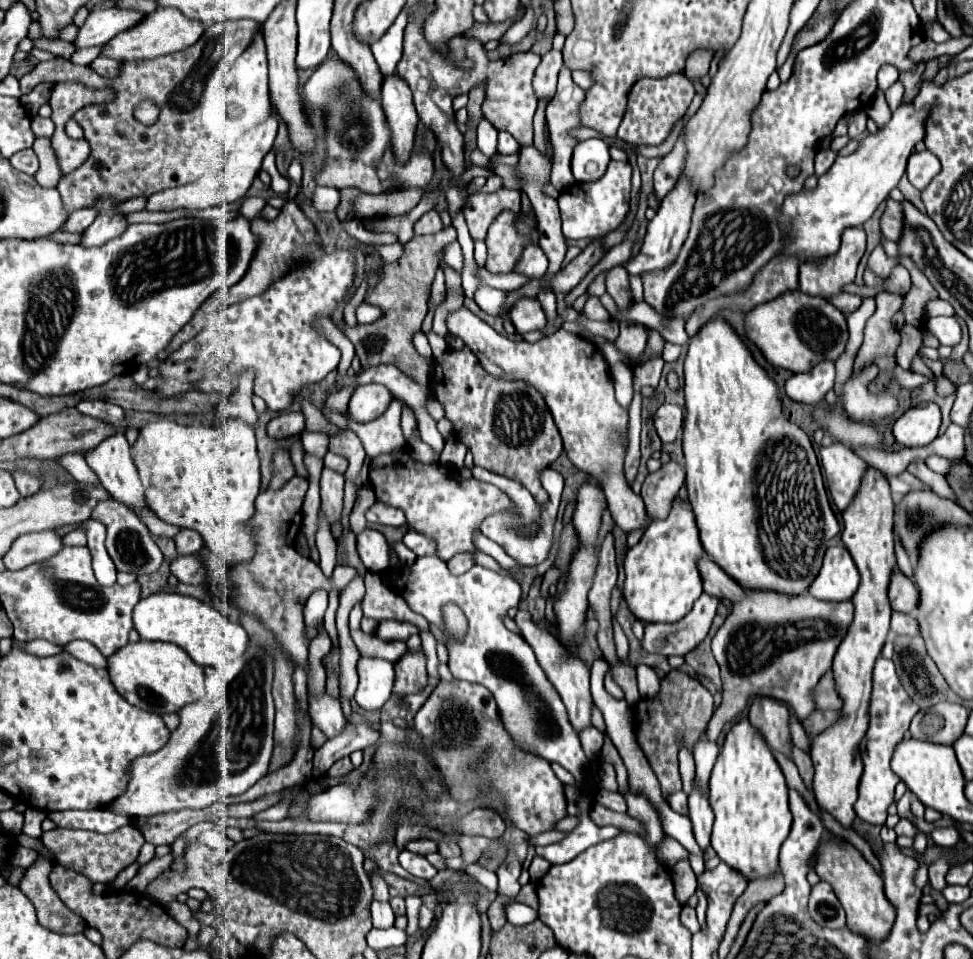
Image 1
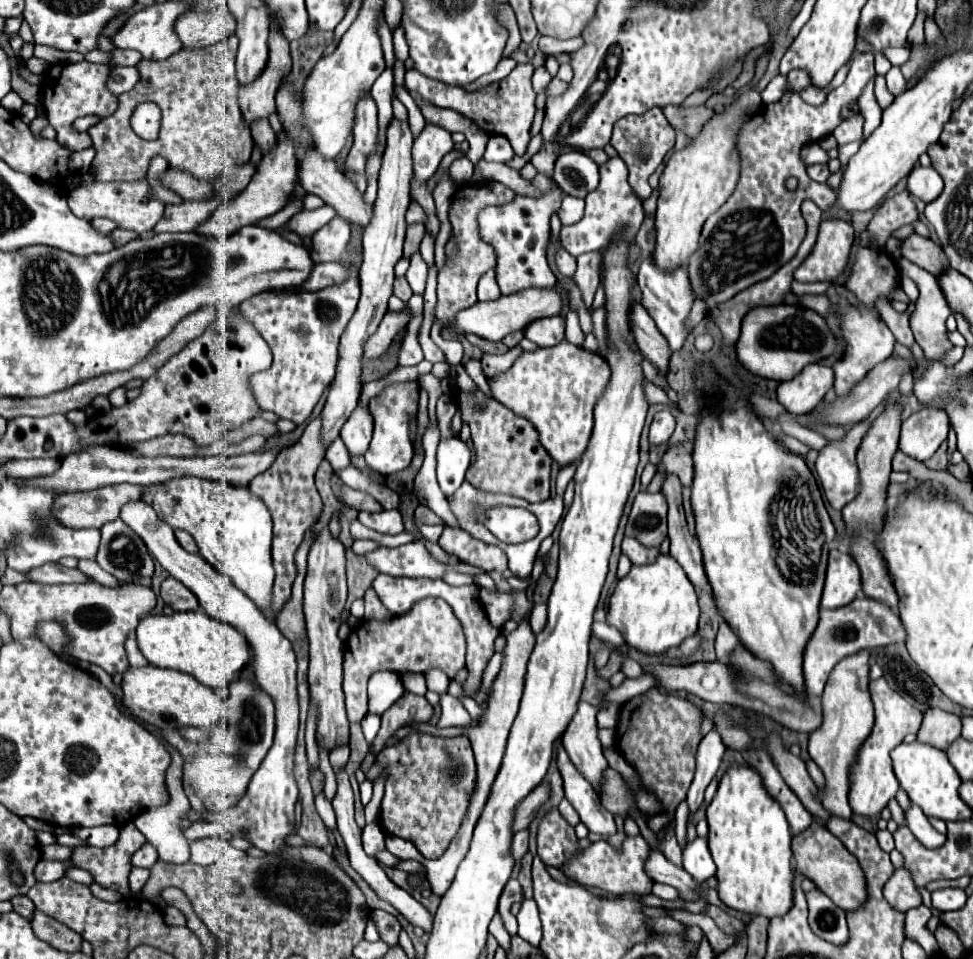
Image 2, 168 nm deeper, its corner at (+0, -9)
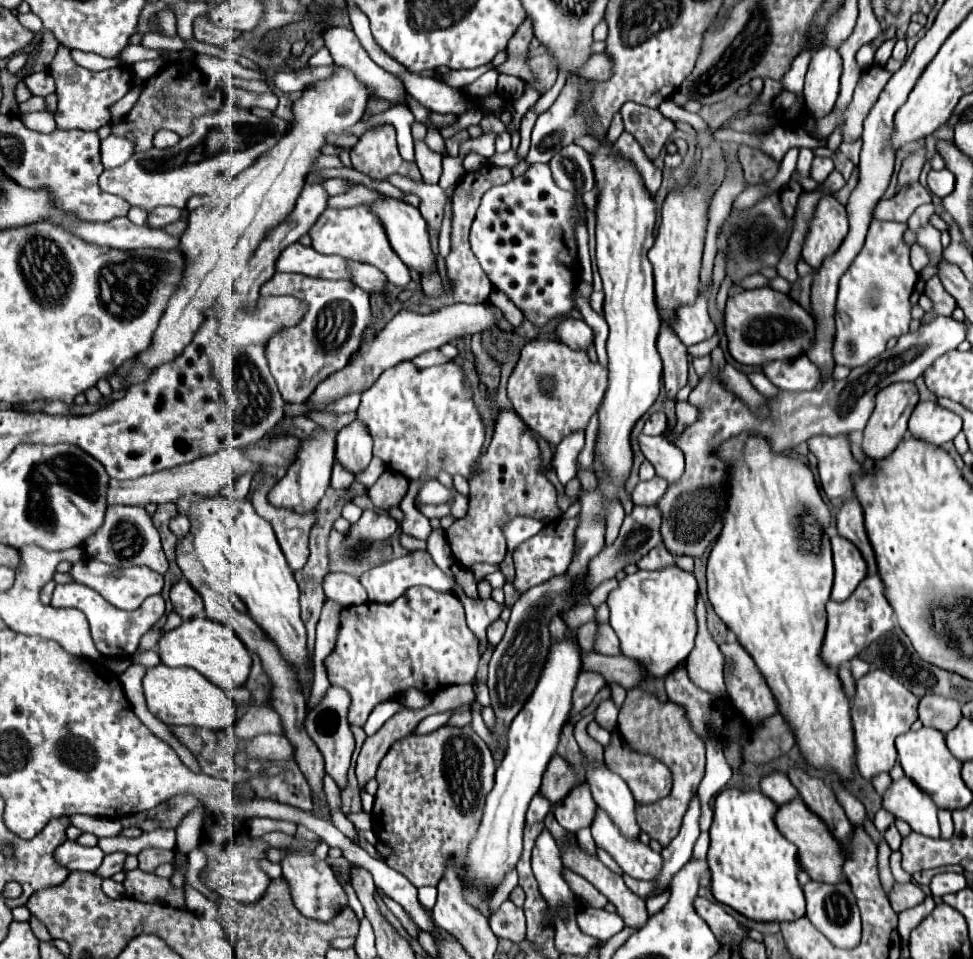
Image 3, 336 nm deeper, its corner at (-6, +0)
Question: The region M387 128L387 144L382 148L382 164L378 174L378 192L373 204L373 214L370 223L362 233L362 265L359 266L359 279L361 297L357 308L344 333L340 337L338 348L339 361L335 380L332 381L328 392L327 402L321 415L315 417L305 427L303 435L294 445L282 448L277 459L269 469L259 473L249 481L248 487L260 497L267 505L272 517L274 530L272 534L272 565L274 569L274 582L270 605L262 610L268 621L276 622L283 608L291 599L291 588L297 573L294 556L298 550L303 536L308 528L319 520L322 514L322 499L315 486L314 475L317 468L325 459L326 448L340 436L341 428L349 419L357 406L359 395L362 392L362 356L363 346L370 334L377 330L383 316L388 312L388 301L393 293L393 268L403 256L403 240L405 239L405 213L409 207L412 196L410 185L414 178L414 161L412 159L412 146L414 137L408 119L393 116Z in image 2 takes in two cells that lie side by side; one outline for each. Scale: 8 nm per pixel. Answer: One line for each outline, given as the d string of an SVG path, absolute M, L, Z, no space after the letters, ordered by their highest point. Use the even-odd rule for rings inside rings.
M393 116L387 128L387 144L382 148L382 164L378 174L378 192L373 204L373 214L370 223L362 233L362 265L359 266L359 279L361 286L361 297L357 308L349 324L346 325L344 333L340 337L338 348L339 361L335 380L332 381L328 392L327 402L321 411L324 429L324 447L340 436L341 428L349 419L352 411L357 406L359 395L362 392L362 356L363 346L369 339L370 334L377 330L383 316L388 312L388 301L393 293L394 275L393 268L397 261L403 256L403 240L405 239L405 213L409 207L412 196L410 185L414 178L414 161L412 159L412 146L414 137L408 119L400 119Z
M319 415L305 427L303 435L297 443L282 448L273 465L270 465L269 469L259 473L248 483L249 489L267 505L267 510L269 510L274 523L272 534L274 582L270 605L262 610L263 616L271 622L276 622L286 603L291 599L291 588L297 573L294 556L303 541L305 532L319 520L320 514L322 514L322 499L314 481L317 468L324 461L326 455L322 429L324 426L322 417Z

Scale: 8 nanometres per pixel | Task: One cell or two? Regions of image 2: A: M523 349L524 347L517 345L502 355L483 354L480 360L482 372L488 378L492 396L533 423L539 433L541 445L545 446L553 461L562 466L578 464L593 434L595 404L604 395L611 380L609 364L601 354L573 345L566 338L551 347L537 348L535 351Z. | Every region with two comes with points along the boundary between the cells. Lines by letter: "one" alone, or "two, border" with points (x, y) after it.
A: two, border (524, 352), (504, 371), (497, 372), (488, 378)

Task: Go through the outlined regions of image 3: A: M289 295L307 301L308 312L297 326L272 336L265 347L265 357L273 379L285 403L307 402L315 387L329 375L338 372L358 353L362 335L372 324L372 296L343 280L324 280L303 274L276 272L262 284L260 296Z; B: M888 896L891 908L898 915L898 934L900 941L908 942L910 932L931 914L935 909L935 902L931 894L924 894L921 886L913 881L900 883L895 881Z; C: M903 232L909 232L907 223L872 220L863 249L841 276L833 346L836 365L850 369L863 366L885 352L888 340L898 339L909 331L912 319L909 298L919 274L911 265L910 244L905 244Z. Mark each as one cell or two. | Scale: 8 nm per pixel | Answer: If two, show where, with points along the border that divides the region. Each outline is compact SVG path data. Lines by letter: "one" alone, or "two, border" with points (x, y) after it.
A: one
B: two, border (926, 897), (912, 906), (898, 915)
C: one

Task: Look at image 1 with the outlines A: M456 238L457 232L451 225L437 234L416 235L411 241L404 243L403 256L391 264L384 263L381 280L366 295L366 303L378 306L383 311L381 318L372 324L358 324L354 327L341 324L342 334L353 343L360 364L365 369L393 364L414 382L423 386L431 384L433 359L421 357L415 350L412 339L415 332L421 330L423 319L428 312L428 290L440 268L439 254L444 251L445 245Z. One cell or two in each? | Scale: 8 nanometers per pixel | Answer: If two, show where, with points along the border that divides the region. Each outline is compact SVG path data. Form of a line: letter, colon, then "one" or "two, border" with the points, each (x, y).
A: one

